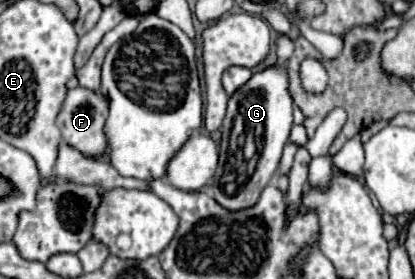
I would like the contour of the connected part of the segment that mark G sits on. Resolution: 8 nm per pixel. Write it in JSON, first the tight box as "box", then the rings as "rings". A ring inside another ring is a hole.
{"box":[211,64,293,210],"rings":[[[273,64],[253,72],[253,76],[229,98],[227,114],[221,124],[219,166],[213,178],[211,196],[229,210],[253,206],[279,166],[281,152],[289,140],[291,126],[293,98],[289,94],[287,68],[283,64]],[[251,140],[255,140],[253,154],[247,152],[249,144],[253,144]]]}

